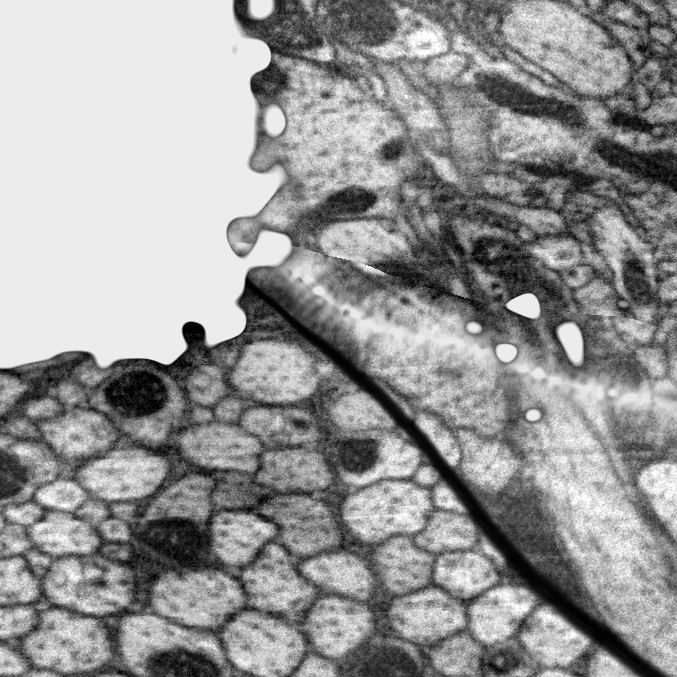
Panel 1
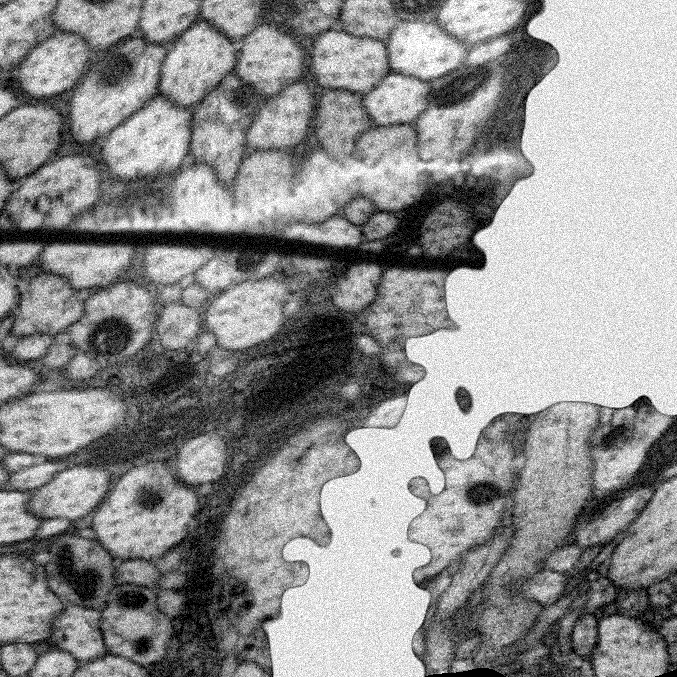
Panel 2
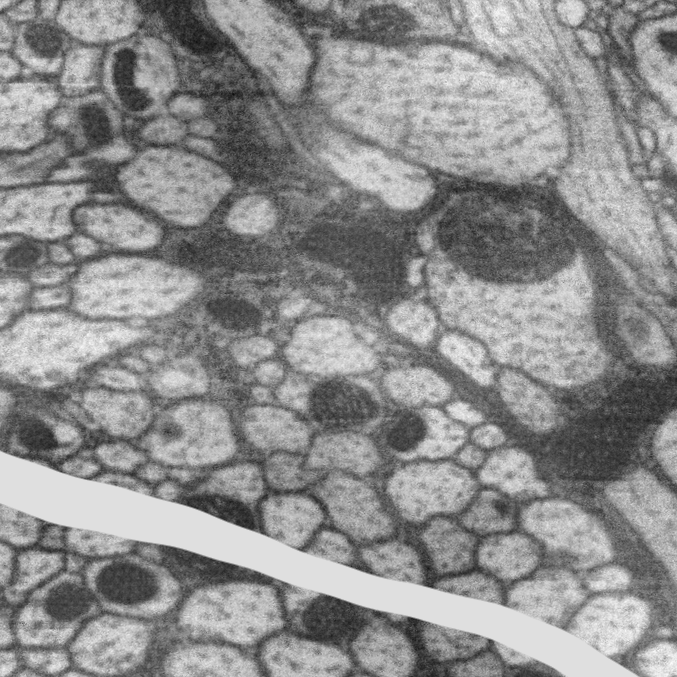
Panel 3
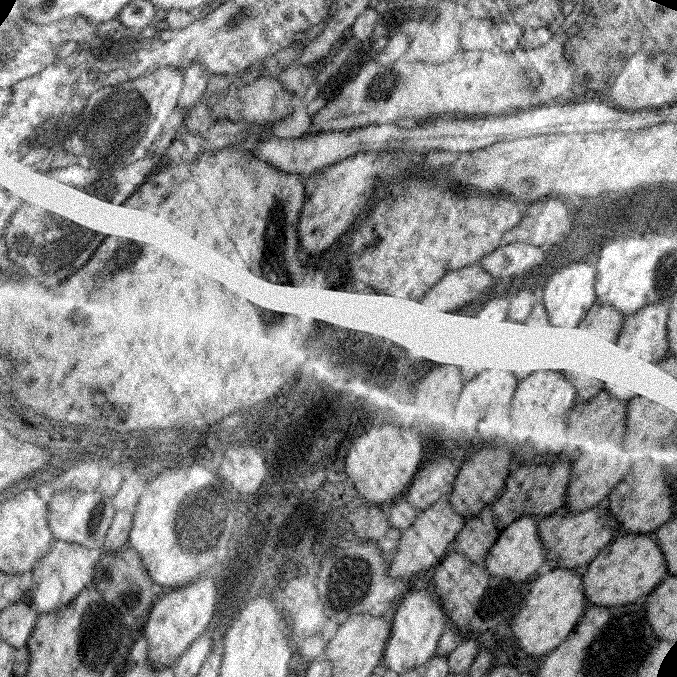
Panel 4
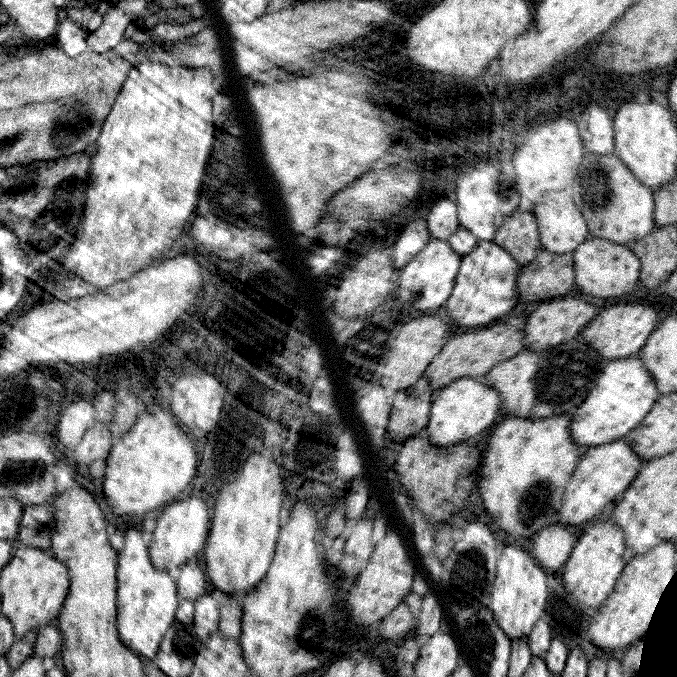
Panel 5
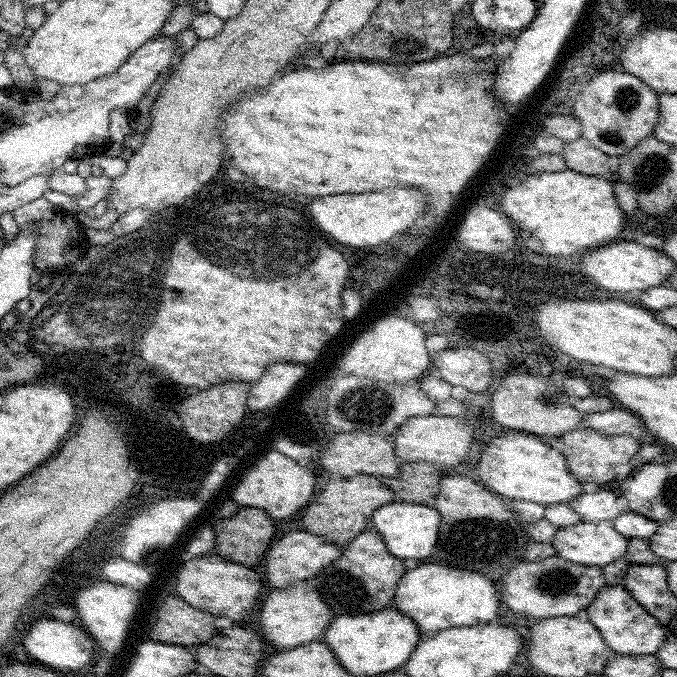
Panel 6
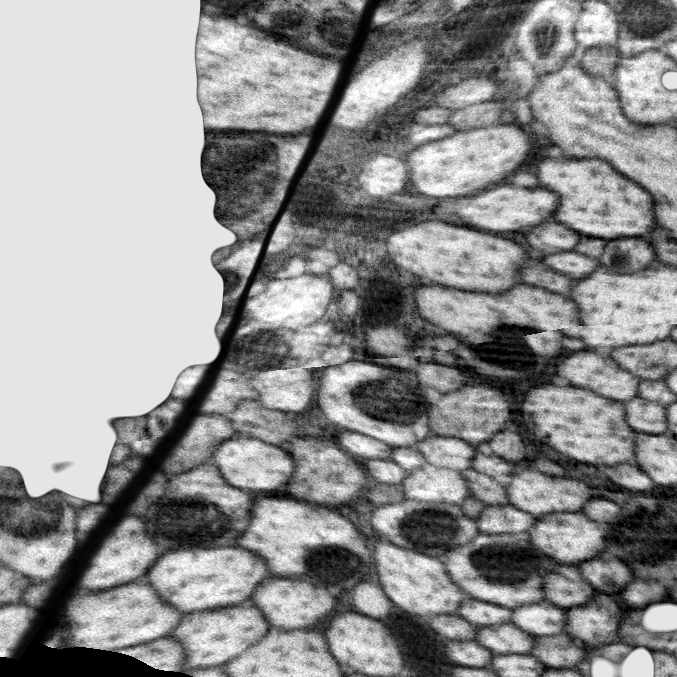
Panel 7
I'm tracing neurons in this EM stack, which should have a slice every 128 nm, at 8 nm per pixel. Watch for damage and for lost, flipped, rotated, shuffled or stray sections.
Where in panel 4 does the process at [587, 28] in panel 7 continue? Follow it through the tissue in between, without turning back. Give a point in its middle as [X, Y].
[61, 573]

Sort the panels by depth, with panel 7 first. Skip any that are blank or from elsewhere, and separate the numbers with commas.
7, 5, 3, 6, 2, 1, 4

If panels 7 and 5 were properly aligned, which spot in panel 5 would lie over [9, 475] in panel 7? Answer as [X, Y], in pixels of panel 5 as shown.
[574, 162]

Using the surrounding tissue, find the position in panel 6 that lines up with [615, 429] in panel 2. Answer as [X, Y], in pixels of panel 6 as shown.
[137, 134]

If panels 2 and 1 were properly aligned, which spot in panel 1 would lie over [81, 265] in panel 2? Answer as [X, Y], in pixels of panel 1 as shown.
[130, 464]

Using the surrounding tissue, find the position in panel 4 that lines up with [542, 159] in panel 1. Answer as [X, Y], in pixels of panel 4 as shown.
[322, 6]

